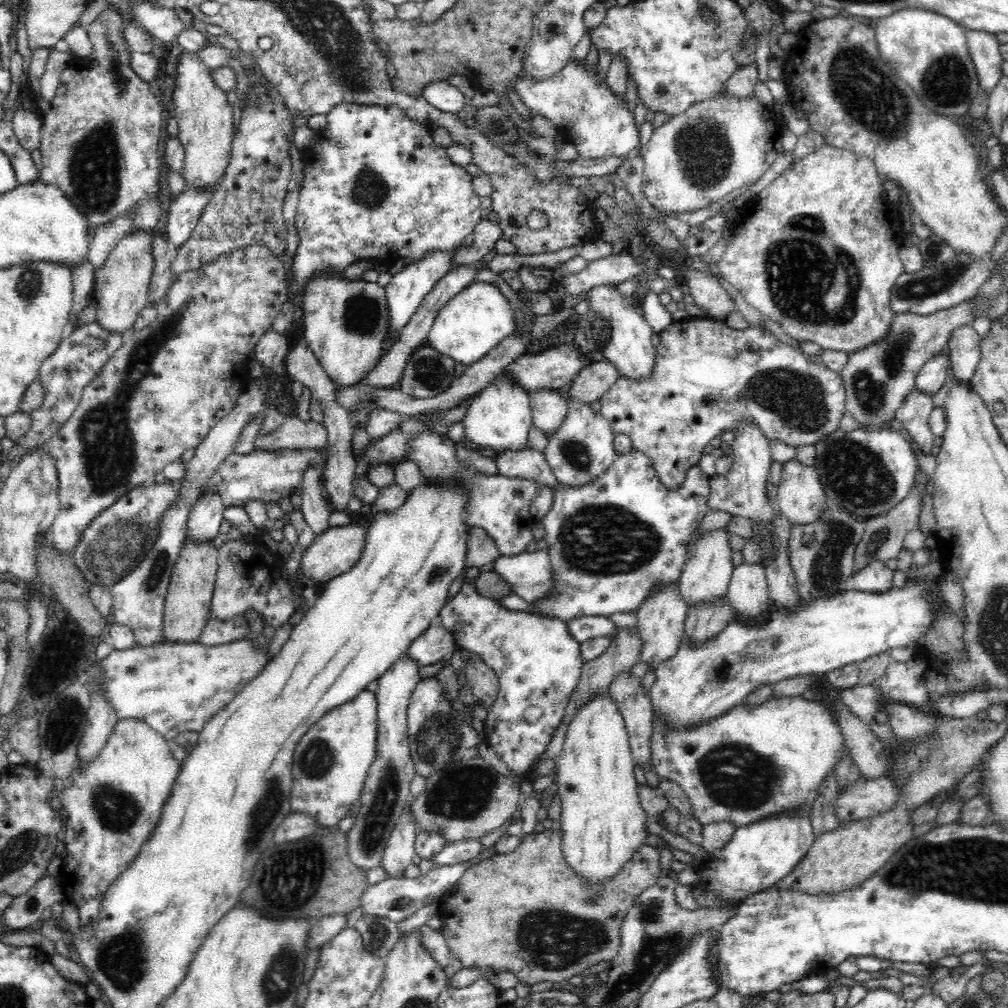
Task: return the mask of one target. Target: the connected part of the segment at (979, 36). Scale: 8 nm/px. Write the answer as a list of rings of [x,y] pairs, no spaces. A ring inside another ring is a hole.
[[[967,29],[967,49],[972,64],[976,69],[979,90],[990,94],[991,90],[1000,82],[1002,74],[1002,57],[1000,43],[993,34]]]

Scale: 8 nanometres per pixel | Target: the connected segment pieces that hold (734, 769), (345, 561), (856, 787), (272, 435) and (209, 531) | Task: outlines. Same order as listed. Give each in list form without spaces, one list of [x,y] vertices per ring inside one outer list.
[[[800,695],[790,698],[771,698],[758,708],[747,708],[743,704],[730,710],[728,714],[724,714],[724,716],[720,716],[716,720],[708,721],[701,725],[698,728],[694,728],[694,730],[680,730],[680,732],[679,730],[670,730],[669,732],[662,723],[653,720],[654,734],[652,734],[652,760],[655,772],[660,776],[661,780],[668,780],[682,787],[682,790],[686,793],[687,798],[692,804],[694,817],[701,826],[712,823],[730,822],[734,825],[734,830],[736,830],[738,827],[754,822],[762,822],[762,820],[768,820],[772,816],[778,816],[778,814],[798,814],[798,812],[809,814],[809,818],[811,818],[812,810],[814,810],[814,802],[816,802],[818,789],[822,781],[830,773],[835,772],[837,764],[847,751],[843,735],[839,726],[834,722],[832,714],[822,706],[822,703],[820,704],[816,700],[805,700]]]
[[[354,522],[342,527],[330,527],[318,535],[313,543],[303,552],[301,571],[304,576],[327,583],[331,578],[349,571],[361,557],[366,542],[366,529]]]
[[[860,777],[837,798],[836,815],[840,821],[848,823],[890,812],[898,804],[900,793],[890,777],[877,779]]]
[[[295,414],[285,417],[284,422],[275,430],[260,434],[255,440],[258,451],[277,450],[324,450],[327,446],[327,432],[324,426],[312,421],[304,420]]]
[[[206,492],[192,507],[187,520],[187,538],[194,540],[213,540],[218,535],[224,512],[219,492]]]

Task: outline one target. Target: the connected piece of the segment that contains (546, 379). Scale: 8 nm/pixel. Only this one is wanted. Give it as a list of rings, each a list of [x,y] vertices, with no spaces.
[[[556,346],[556,348],[550,348],[549,350],[540,354],[527,354],[520,356],[514,362],[511,362],[503,370],[504,375],[508,375],[512,381],[516,381],[528,395],[537,393],[543,390],[559,390],[563,391],[572,378],[579,373],[580,369],[583,369],[592,361],[583,361],[581,356],[577,353],[577,346]]]

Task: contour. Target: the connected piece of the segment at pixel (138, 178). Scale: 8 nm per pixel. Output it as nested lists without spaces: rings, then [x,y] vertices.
[[[114,8],[102,13],[91,25],[86,27],[93,51],[86,58],[80,58],[73,68],[62,71],[56,94],[45,108],[43,115],[44,133],[41,134],[39,151],[42,154],[42,170],[39,178],[46,184],[60,188],[66,198],[88,217],[90,226],[106,225],[116,218],[128,215],[138,207],[134,214],[136,229],[155,232],[160,222],[159,185],[162,172],[158,161],[158,138],[162,126],[162,107],[143,81],[128,65],[128,46],[122,36],[125,17]]]

